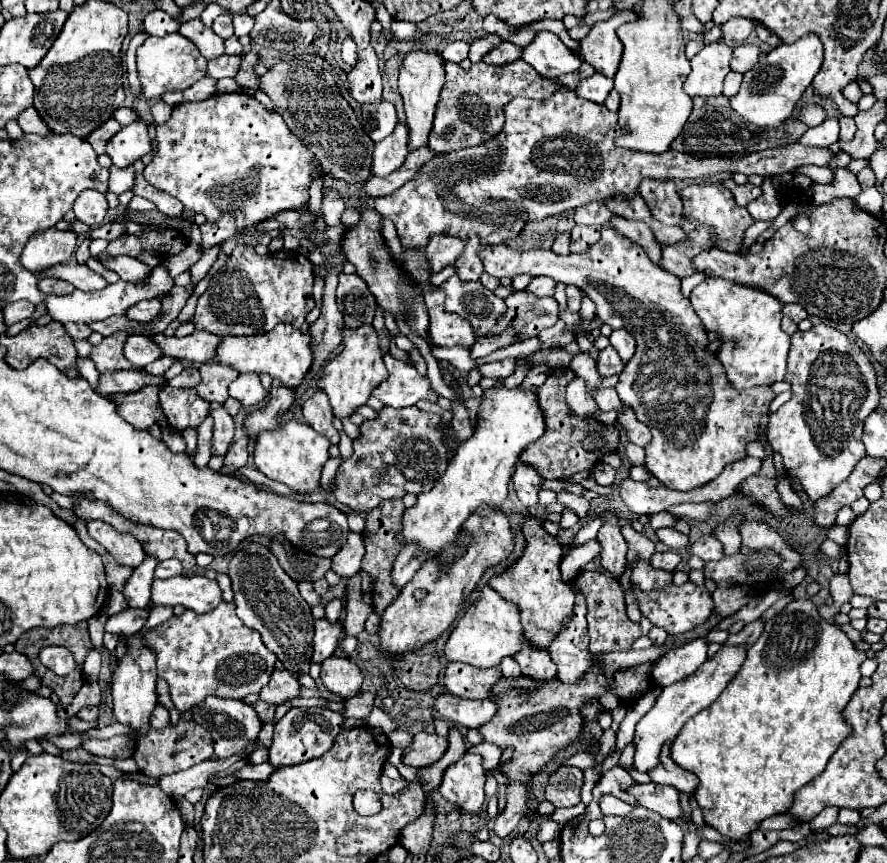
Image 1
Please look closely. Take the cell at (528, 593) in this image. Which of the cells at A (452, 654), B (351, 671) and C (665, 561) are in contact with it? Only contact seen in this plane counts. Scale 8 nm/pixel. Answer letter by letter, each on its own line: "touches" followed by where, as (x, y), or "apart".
A: touches (512, 602)
B: apart
C: apart

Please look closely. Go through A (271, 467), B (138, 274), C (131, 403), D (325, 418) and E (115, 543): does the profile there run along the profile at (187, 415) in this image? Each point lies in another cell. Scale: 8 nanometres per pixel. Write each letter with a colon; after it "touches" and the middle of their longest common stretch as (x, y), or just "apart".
A: apart
B: apart
C: touches (159, 405)
D: apart
E: apart

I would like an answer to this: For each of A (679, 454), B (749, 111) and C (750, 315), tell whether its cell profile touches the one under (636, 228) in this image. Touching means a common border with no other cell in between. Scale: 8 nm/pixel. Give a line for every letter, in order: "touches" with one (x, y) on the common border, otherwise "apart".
A: touches (635, 243)
B: apart
C: apart

